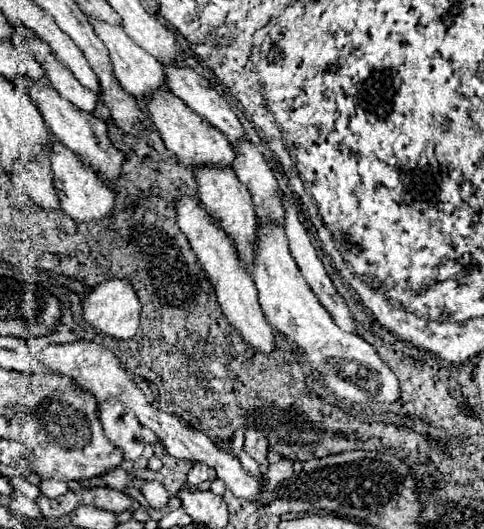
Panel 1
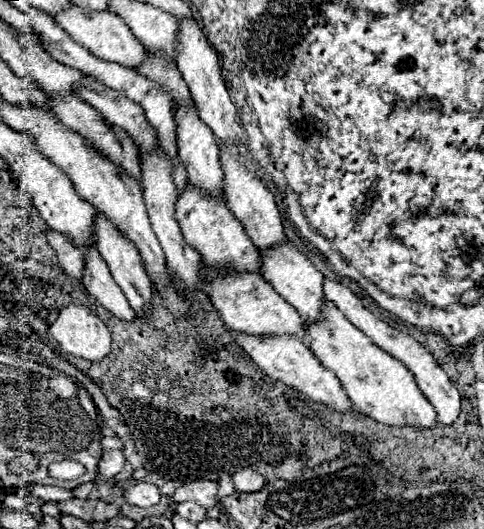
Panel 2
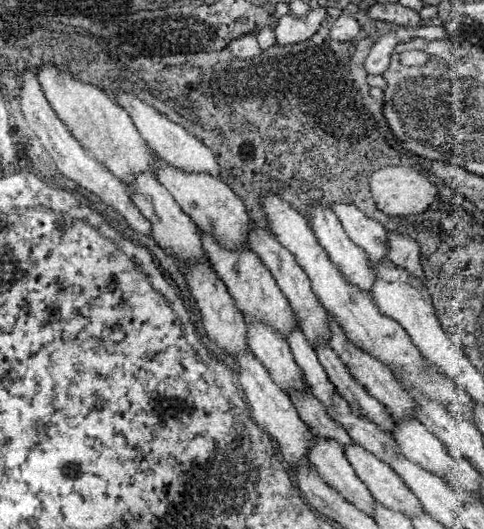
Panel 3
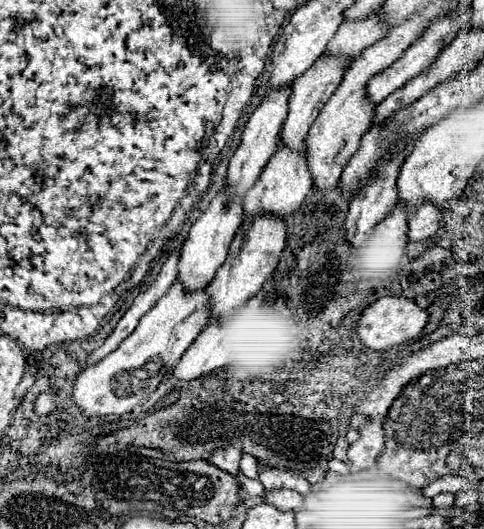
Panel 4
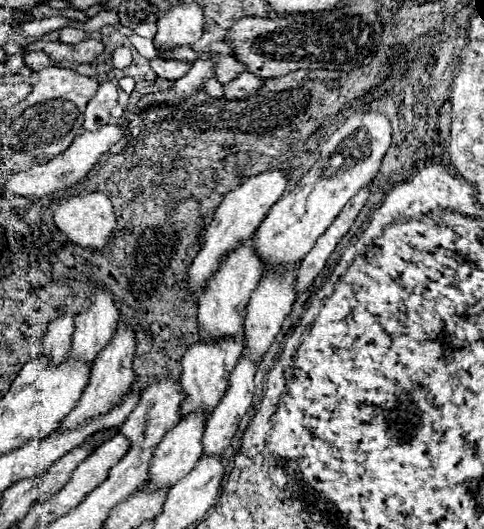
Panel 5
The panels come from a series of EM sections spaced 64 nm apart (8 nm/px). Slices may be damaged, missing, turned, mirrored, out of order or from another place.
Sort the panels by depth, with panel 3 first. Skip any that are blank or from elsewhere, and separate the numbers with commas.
3, 2, 4, 5, 1

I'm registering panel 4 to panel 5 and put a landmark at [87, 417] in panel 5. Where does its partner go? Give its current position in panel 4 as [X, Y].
[410, 120]

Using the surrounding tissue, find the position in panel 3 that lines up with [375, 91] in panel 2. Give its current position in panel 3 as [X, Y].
[101, 444]

